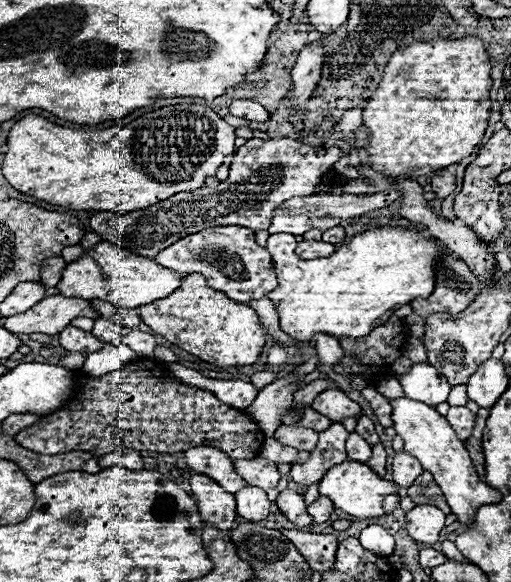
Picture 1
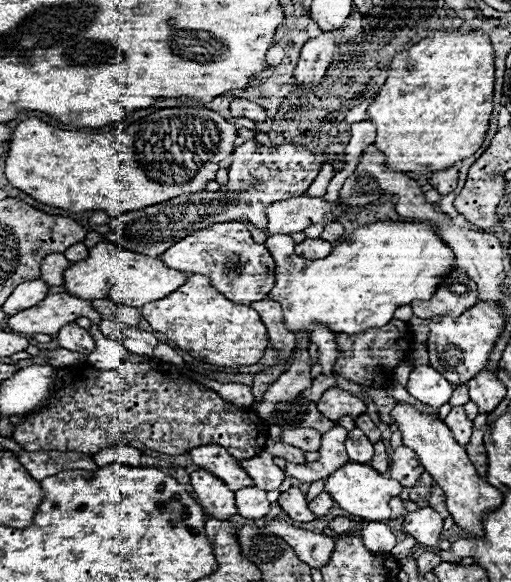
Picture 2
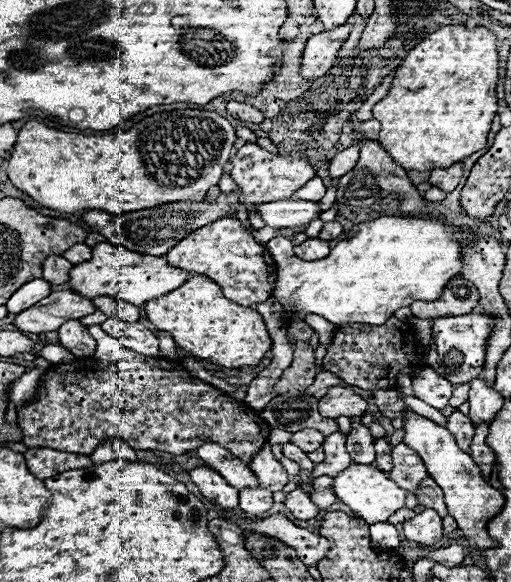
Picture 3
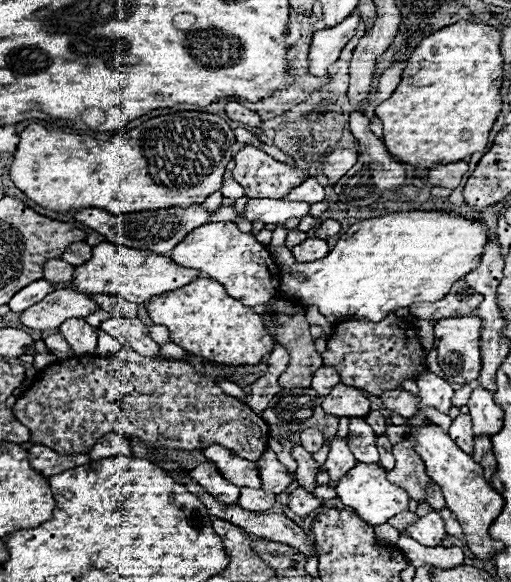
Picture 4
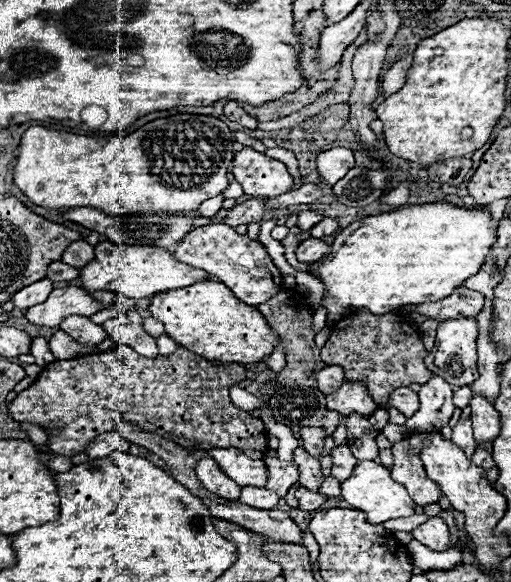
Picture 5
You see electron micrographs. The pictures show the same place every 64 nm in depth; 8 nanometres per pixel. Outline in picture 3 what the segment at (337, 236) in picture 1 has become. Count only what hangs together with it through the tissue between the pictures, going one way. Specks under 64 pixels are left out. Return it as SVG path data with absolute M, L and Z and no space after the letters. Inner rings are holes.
M326 222L322 232L318 234L318 238L320 240L332 240L332 238L336 238L340 234L342 234L342 224L340 222Z

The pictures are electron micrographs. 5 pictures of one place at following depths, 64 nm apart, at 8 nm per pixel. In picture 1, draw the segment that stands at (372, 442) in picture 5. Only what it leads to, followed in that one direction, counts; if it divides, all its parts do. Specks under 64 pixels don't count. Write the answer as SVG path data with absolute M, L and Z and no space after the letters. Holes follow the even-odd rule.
M350 432L348 440L346 440L346 452L348 452L350 460L354 460L354 462L366 462L372 456L372 446L366 444L366 440L360 434Z

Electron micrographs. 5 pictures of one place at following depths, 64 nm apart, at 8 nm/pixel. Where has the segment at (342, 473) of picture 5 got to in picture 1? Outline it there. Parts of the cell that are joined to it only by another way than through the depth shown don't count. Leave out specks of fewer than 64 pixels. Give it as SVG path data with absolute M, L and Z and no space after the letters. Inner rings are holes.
M334 422L328 430L320 432L318 446L312 450L310 460L292 466L290 470L292 480L302 486L310 486L318 482L328 472L328 468L346 462L346 450L344 450L346 436L348 432L340 422Z

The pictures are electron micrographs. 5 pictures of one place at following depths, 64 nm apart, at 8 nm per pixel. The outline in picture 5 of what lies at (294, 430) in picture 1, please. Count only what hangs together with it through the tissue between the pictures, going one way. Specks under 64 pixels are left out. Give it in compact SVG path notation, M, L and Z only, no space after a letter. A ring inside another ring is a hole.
M302 426L298 432L302 446L306 448L306 452L310 452L312 456L320 458L322 456L322 446L324 446L324 430L316 428L316 426Z

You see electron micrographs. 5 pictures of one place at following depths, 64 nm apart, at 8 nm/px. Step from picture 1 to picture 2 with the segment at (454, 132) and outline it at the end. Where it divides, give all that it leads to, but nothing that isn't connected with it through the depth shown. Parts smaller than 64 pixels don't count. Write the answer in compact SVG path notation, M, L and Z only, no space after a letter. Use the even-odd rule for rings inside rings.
M436 30L414 44L410 50L394 56L390 64L390 76L378 92L378 98L370 104L368 116L378 128L374 146L384 152L386 164L400 172L428 174L446 170L468 156L472 156L486 140L488 122L492 114L494 92L494 48L490 36L482 30L470 32L444 32Z

